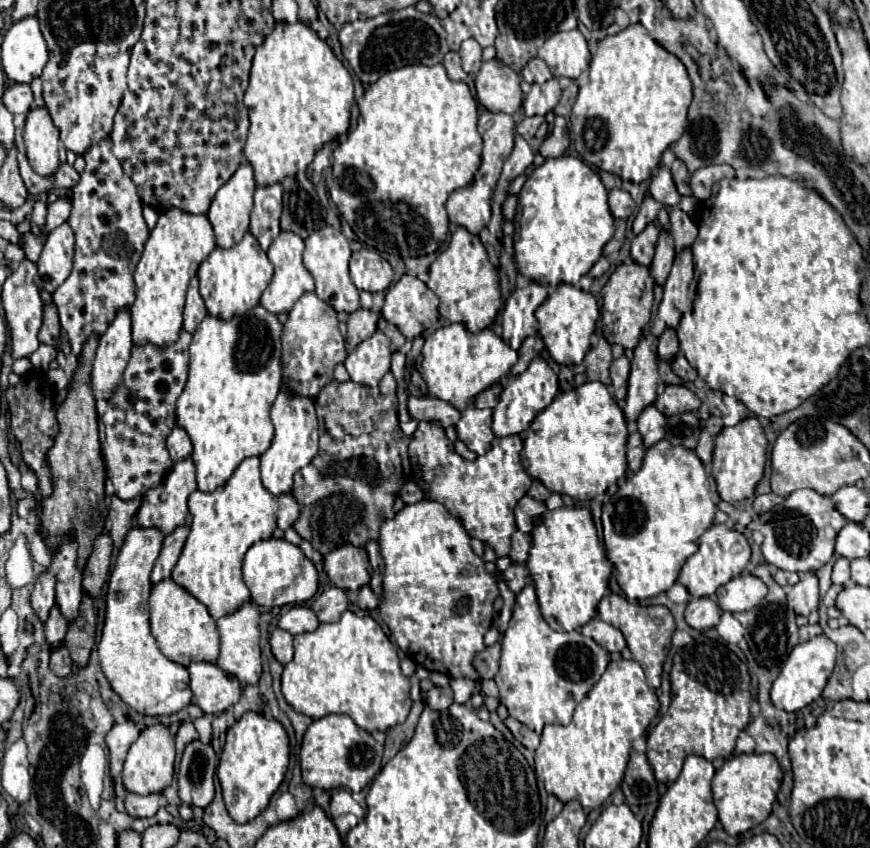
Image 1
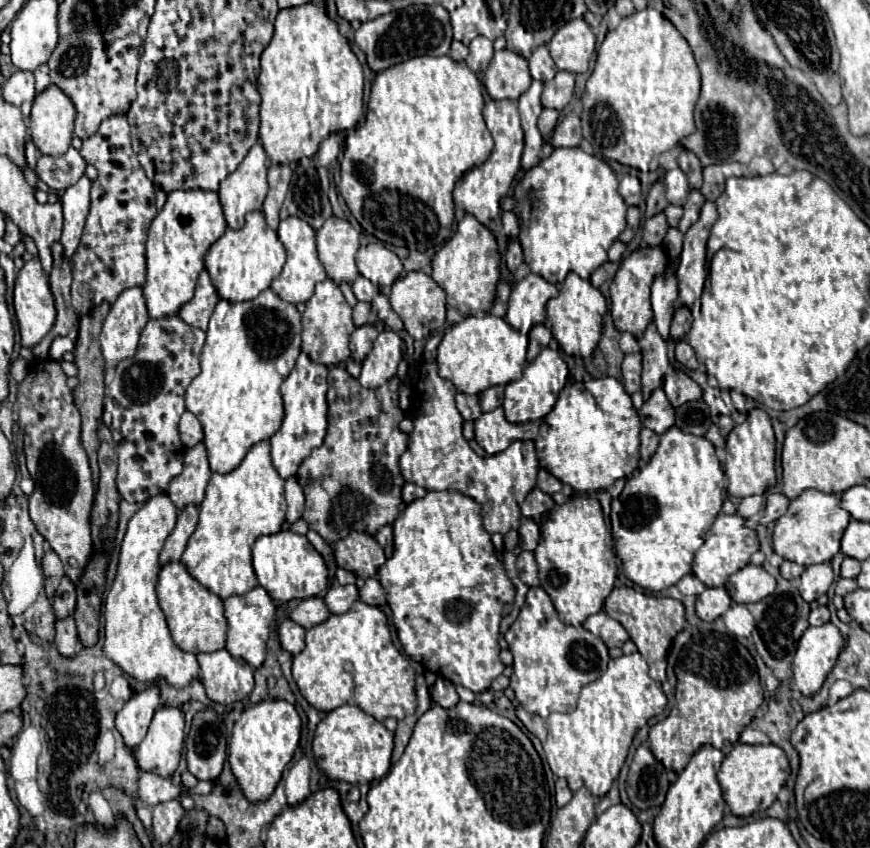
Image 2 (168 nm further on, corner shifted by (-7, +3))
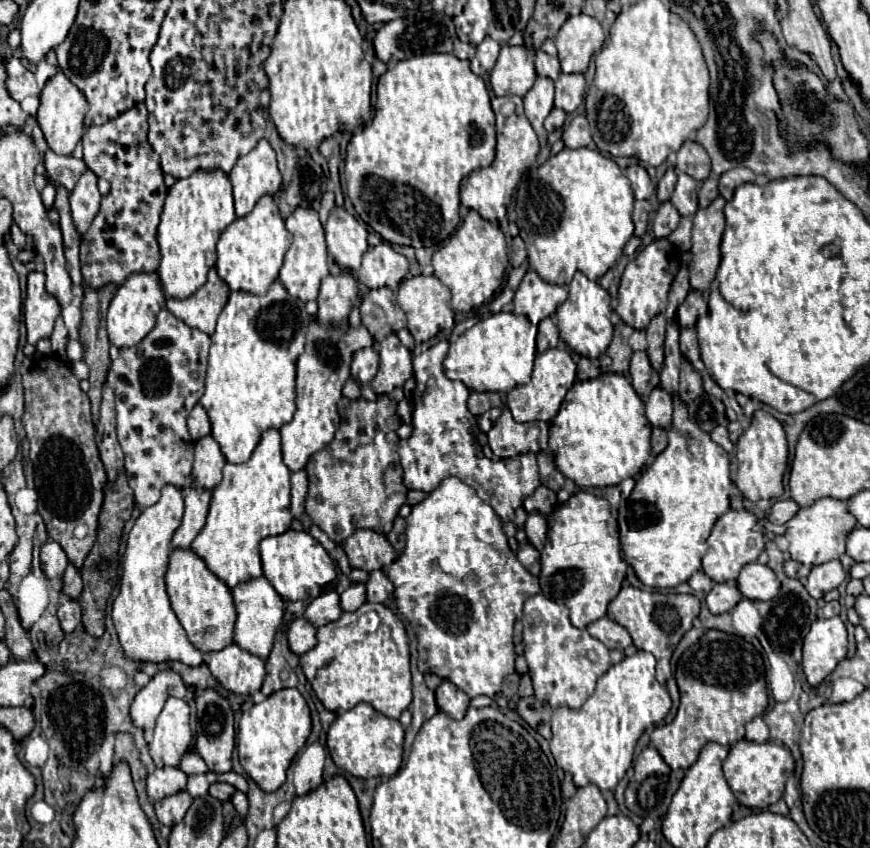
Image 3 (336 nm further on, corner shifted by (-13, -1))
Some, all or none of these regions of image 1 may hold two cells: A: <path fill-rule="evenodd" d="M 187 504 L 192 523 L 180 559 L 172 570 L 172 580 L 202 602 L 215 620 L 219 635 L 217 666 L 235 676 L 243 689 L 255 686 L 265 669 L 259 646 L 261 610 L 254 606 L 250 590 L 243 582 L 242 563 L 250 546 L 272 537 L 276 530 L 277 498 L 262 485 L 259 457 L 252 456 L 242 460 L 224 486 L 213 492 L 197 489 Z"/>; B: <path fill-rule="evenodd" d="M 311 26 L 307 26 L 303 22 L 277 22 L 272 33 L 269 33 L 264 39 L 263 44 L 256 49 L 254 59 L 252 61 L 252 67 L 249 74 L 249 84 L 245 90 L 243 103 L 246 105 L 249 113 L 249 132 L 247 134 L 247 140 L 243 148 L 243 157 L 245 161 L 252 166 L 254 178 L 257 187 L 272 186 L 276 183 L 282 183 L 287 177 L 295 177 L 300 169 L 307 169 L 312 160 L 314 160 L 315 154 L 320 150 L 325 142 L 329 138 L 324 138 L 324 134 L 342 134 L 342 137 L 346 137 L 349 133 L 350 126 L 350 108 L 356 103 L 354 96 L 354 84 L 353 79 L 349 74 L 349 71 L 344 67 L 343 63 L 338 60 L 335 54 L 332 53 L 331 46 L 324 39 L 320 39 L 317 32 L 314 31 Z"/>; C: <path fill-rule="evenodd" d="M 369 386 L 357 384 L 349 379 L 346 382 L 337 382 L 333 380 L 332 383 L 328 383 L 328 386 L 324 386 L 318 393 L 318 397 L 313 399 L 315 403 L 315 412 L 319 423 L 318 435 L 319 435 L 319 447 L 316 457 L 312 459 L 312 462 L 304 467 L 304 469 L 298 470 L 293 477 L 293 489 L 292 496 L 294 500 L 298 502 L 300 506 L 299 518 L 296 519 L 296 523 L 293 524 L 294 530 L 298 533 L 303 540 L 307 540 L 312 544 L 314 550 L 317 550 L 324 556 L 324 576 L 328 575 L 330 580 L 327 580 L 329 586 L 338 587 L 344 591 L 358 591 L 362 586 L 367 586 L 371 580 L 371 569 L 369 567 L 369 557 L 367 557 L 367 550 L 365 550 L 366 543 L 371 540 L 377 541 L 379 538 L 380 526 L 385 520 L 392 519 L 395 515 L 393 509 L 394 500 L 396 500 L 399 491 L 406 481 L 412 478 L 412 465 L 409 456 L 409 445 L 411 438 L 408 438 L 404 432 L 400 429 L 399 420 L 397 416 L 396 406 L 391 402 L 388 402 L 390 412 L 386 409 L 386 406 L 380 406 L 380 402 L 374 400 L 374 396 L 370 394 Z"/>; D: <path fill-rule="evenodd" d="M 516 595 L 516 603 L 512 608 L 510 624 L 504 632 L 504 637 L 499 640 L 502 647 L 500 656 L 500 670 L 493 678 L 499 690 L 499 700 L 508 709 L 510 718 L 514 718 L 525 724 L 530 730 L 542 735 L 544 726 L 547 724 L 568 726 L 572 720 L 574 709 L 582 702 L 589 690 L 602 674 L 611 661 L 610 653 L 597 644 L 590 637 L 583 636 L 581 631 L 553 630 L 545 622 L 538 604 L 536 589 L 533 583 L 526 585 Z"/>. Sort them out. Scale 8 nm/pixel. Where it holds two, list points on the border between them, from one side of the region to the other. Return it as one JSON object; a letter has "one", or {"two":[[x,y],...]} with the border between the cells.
{"A":{"two":[[250,601],[244,602],[234,611],[215,620]]},"B":"one","C":{"two":[[364,547],[344,543],[323,555]]},"D":"one"}

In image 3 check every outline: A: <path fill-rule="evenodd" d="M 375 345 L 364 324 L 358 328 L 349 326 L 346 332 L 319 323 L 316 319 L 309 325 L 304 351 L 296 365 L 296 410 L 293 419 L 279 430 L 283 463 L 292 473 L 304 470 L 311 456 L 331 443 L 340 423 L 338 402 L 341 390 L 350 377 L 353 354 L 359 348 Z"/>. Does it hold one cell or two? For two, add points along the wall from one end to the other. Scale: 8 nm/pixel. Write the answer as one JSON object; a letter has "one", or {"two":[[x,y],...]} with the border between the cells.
{"A":"one"}

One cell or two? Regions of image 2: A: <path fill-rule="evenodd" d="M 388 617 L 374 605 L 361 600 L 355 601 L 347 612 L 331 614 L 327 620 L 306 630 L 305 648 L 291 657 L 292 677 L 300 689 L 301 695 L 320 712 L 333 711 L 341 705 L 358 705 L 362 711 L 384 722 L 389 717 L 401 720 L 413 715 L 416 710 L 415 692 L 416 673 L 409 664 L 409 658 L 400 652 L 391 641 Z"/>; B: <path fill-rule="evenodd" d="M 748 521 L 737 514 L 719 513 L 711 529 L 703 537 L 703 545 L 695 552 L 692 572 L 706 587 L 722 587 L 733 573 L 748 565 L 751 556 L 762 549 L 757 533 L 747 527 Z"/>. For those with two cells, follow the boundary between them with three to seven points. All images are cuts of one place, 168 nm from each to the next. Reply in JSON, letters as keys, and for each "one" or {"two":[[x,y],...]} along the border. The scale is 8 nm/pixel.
{"A":"one","B":"one"}

